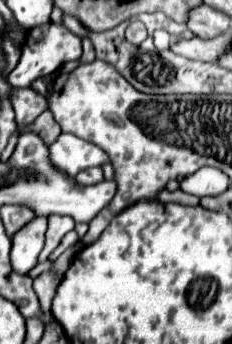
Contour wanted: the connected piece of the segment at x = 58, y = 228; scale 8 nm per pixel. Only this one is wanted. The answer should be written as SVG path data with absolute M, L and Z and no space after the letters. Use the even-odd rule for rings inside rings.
M51 214L51 216L47 216L47 222L49 222L49 230L47 230L45 248L43 248L41 256L39 256L39 262L49 260L51 252L59 246L61 238L63 238L69 230L73 230L75 228L75 221L70 216Z

